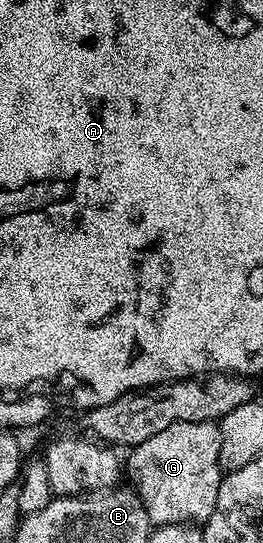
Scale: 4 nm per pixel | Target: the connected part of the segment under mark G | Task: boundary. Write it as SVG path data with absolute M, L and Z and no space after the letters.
M177 422L161 434L153 434L153 438L145 438L145 442L136 444L130 449L125 460L125 468L131 471L130 483L133 490L141 498L145 510L149 514L152 525L189 524L202 526L213 514L213 506L217 506L217 490L221 486L224 473L219 467L221 454L221 434L215 422Z

